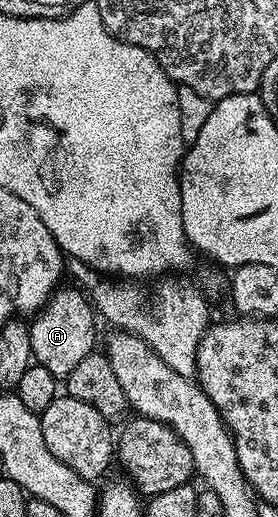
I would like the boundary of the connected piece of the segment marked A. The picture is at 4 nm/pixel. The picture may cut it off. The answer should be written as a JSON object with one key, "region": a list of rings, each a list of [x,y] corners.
{"region":[[[63,285],[55,290],[46,305],[33,315],[29,323],[34,362],[48,368],[48,372],[52,372],[52,376],[59,380],[68,377],[72,368],[76,368],[76,364],[84,360],[84,356],[95,353],[94,341],[98,338],[98,330],[94,327],[94,318],[96,319],[94,307],[77,285],[69,285]]]}

